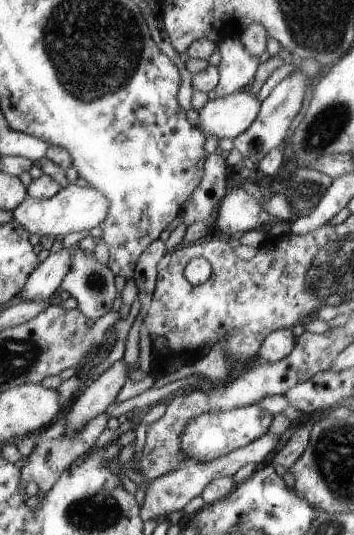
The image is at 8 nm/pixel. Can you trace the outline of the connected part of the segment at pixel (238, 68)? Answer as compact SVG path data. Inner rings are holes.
M226 38L218 44L221 60L218 67L219 79L213 88L216 97L247 89L253 80L258 57L252 56L238 38Z

